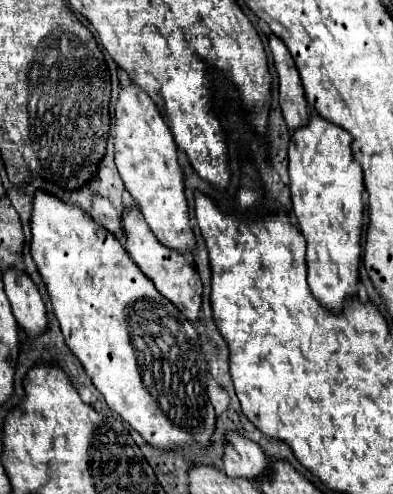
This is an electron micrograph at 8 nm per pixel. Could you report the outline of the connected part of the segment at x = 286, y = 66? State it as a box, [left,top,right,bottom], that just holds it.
[268,33,308,129]

